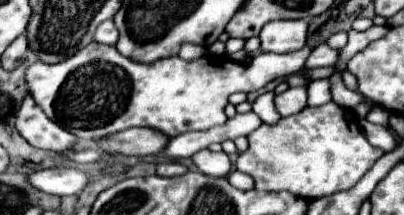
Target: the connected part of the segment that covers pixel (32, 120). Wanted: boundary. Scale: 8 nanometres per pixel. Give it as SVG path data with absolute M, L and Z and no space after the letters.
M25 96L17 114L17 132L35 148L65 152L77 142L77 138L71 132L59 128L53 120L47 118L47 114L43 114L43 110L35 104L31 96Z

